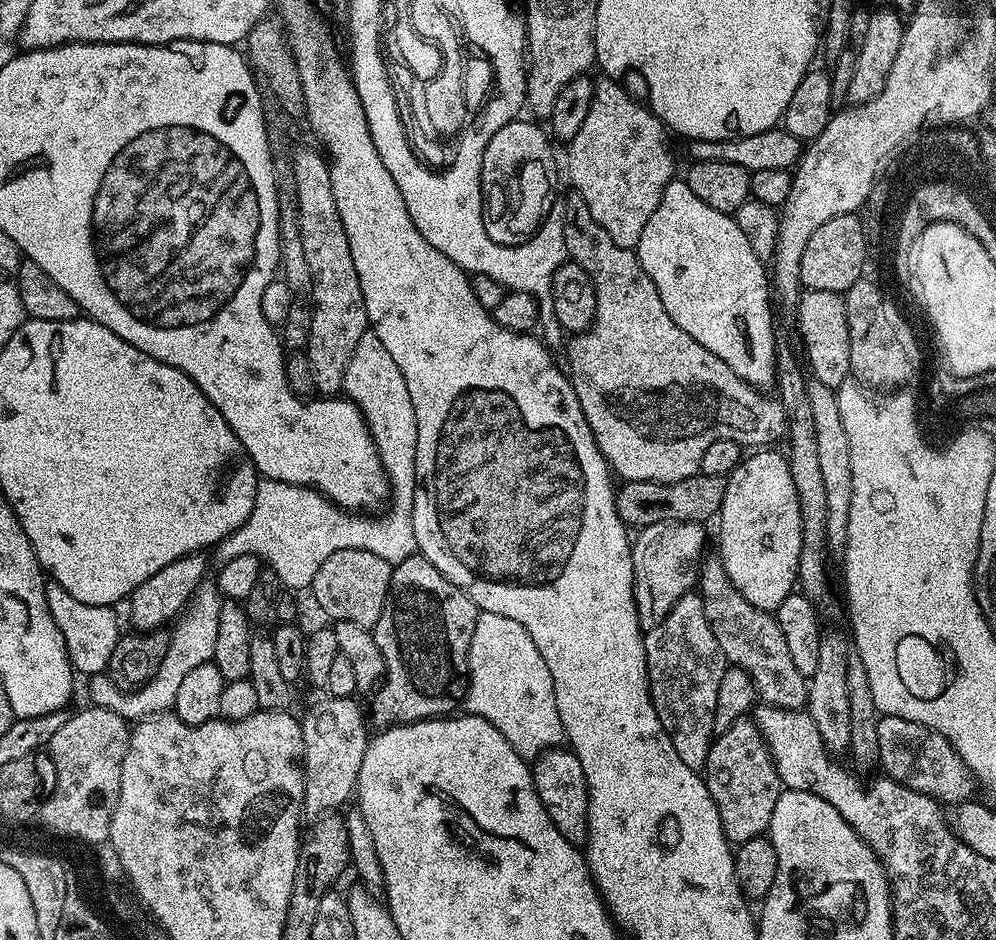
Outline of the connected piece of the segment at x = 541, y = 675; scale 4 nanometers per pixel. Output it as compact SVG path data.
M489 612L477 615L468 651L468 692L462 704L468 707L467 715L481 716L495 726L526 761L565 743L558 702L554 702L554 678L550 678L546 658L538 654L534 638L514 618Z

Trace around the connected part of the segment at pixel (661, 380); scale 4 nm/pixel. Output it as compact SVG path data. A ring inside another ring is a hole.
M575 194L563 197L565 206L565 234L569 257L582 270L590 274L596 291L596 317L586 331L571 337L572 345L566 354L566 364L574 364L578 376L571 376L572 386L590 430L594 434L596 449L604 455L609 469L621 481L678 482L697 475L702 466L702 454L713 442L733 440L741 446L772 446L775 440L783 441L788 431L784 407L775 395L765 394L746 383L722 358L710 354L702 342L694 342L662 306L654 282L642 270L635 251L618 246L586 210L586 202ZM618 394L624 400L610 404L608 400Z

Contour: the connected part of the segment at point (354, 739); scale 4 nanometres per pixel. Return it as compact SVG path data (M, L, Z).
M350 696L323 698L305 716L300 729L304 735L304 810L305 817L319 818L331 813L339 804L353 799L358 770L370 739L366 712L360 709L359 699Z

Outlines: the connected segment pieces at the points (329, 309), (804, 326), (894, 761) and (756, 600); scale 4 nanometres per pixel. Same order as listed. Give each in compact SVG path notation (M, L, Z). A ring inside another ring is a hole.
M300 148L296 153L294 152L290 156L292 185L296 191L298 226L302 230L302 246L306 250L306 262L310 262L310 274L312 275L312 321L310 322L310 338L306 345L306 355L312 363L316 392L321 397L332 398L343 389L344 371L348 360L354 354L354 346L358 346L358 342L369 331L370 325L362 298L362 286L358 282L358 270L354 270L354 258L350 258L350 242L346 242L346 230L342 226L342 218L338 218L338 202L334 200L328 160L319 151L316 153L312 148Z
M830 290L805 291L800 298L800 307L796 309L794 324L795 327L800 327L800 340L804 343L802 356L806 361L806 368L811 379L818 380L833 390L838 389L841 383L849 379L852 370L850 330L846 322L844 296Z
M881 715L878 725L880 739L879 767L883 773L899 784L910 786L939 800L941 805L955 806L973 799L978 781L962 758L952 749L950 742L930 726L918 720Z
M756 450L753 451L756 452L753 456L745 455L739 466L726 477L726 494L718 513L718 521L720 520L720 552L718 552L718 558L724 563L724 569L730 578L730 582L736 587L738 594L742 594L742 598L746 598L746 602L758 606L763 612L775 613L776 608L782 606L782 602L798 584L800 555L802 554L802 510L798 502L798 490L794 490L794 478L790 478L787 455L780 453L779 456L778 453L772 451L776 450Z

